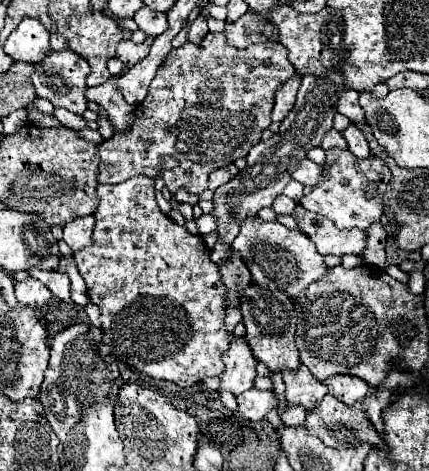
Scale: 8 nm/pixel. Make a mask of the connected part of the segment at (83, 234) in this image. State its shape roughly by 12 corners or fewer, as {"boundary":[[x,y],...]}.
{"boundary":[[94,217],[70,221],[64,241],[72,251],[90,245]]}

